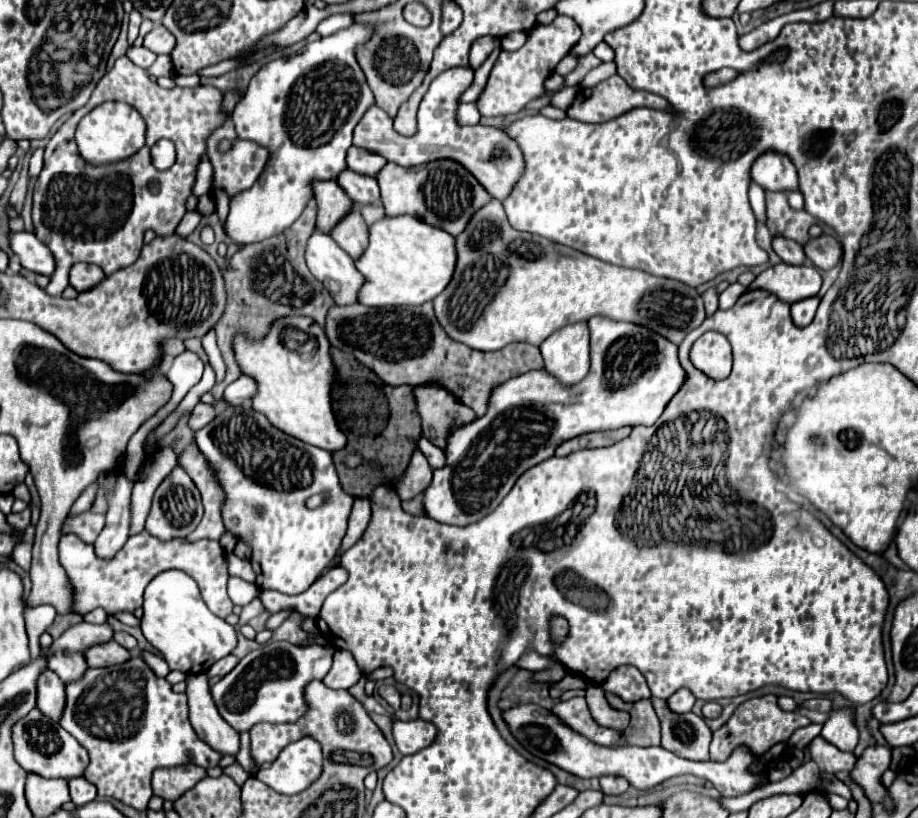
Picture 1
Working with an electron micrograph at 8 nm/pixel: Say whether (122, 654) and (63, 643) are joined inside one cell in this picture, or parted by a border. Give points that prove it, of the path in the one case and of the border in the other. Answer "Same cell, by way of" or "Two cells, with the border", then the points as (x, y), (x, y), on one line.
Two cells, with the border (84, 653), (88, 648), (90, 648), (90, 646), (95, 646), (96, 644), (103, 644), (104, 642), (109, 642), (113, 639)

